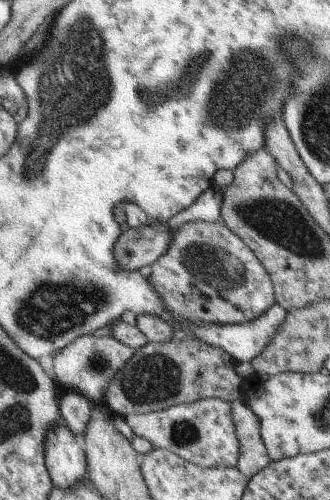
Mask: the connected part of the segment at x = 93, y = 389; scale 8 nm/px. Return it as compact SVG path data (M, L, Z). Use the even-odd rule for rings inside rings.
M92 334L81 335L71 346L65 346L54 356L53 374L61 384L63 391L79 392L91 403L101 405L105 403L109 382L113 382L116 374L135 356L135 350L120 342L113 336L96 337Z

